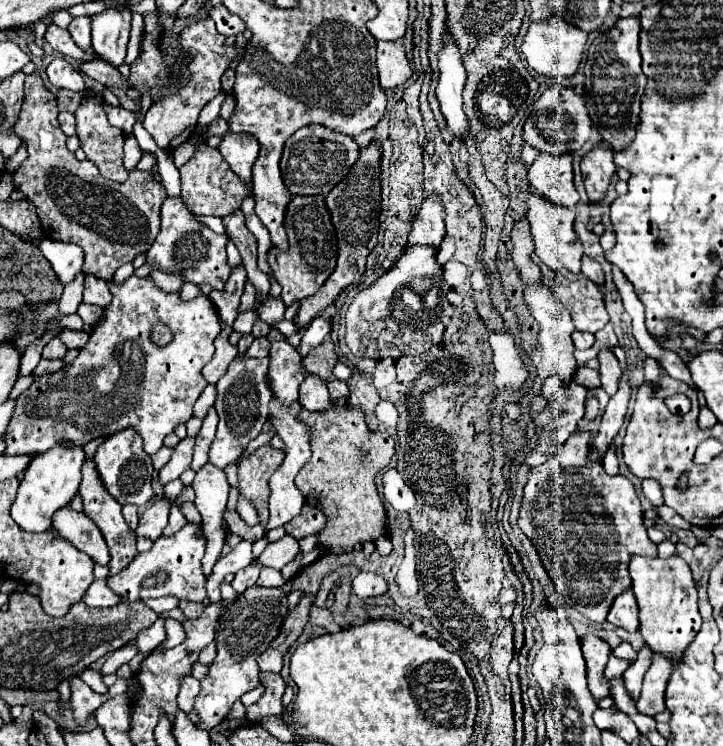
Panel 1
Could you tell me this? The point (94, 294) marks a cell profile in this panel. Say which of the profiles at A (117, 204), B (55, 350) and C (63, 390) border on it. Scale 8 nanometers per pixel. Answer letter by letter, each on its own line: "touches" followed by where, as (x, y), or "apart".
A: touches (97, 276)
B: apart
C: touches (110, 292)

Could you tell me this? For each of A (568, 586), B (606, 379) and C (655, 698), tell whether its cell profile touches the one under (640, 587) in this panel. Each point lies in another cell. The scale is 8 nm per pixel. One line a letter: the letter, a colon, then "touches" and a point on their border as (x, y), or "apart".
A: touches (629, 562)
B: apart
C: touches (665, 657)

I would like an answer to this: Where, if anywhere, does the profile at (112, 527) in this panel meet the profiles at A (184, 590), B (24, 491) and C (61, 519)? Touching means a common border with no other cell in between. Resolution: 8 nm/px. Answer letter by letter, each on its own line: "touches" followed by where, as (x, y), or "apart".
A: touches (124, 567)
B: touches (81, 476)
C: touches (101, 535)

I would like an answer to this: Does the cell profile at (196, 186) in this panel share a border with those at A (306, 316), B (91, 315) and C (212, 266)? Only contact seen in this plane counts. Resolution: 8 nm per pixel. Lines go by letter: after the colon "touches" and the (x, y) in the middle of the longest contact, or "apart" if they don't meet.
A: apart
B: apart
C: touches (186, 205)

